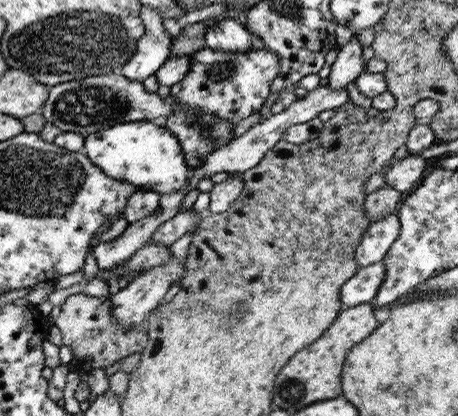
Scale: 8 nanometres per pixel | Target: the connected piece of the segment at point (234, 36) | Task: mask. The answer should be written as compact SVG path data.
M227 18L209 26L203 34L205 46L223 52L247 52L251 48L252 32L236 19Z

